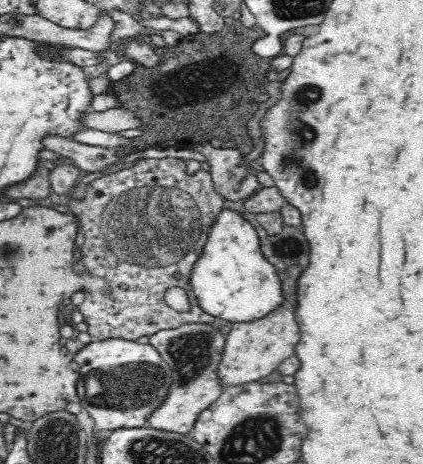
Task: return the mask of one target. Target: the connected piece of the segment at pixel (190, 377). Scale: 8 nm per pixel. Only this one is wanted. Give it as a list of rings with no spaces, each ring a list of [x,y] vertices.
[[[184,323],[175,329],[162,329],[149,336],[148,342],[171,368],[171,385],[165,402],[148,418],[145,427],[191,435],[200,414],[221,397],[225,389],[217,374],[225,337],[212,323]]]

